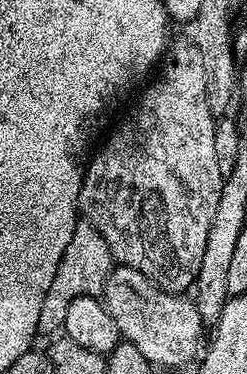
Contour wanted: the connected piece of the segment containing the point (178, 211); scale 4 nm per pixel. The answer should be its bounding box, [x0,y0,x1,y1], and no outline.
[78,43,225,294]

